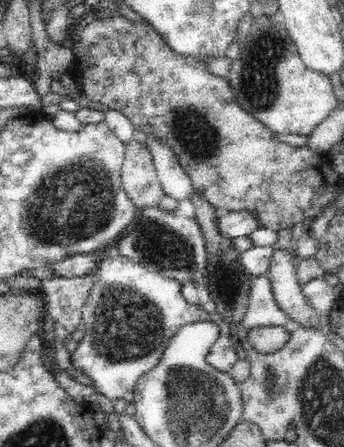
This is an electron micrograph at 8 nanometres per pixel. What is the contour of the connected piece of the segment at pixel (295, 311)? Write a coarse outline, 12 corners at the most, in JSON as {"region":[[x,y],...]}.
{"region":[[274,249],[268,275],[278,307],[304,329],[320,318],[298,283],[292,251]]}

